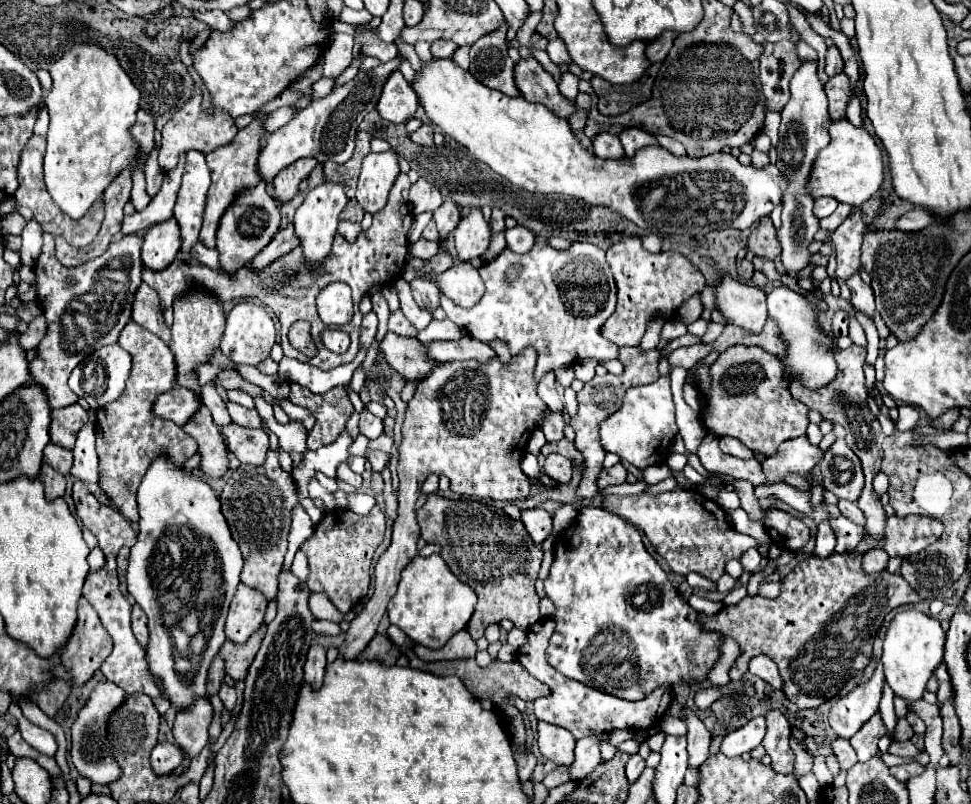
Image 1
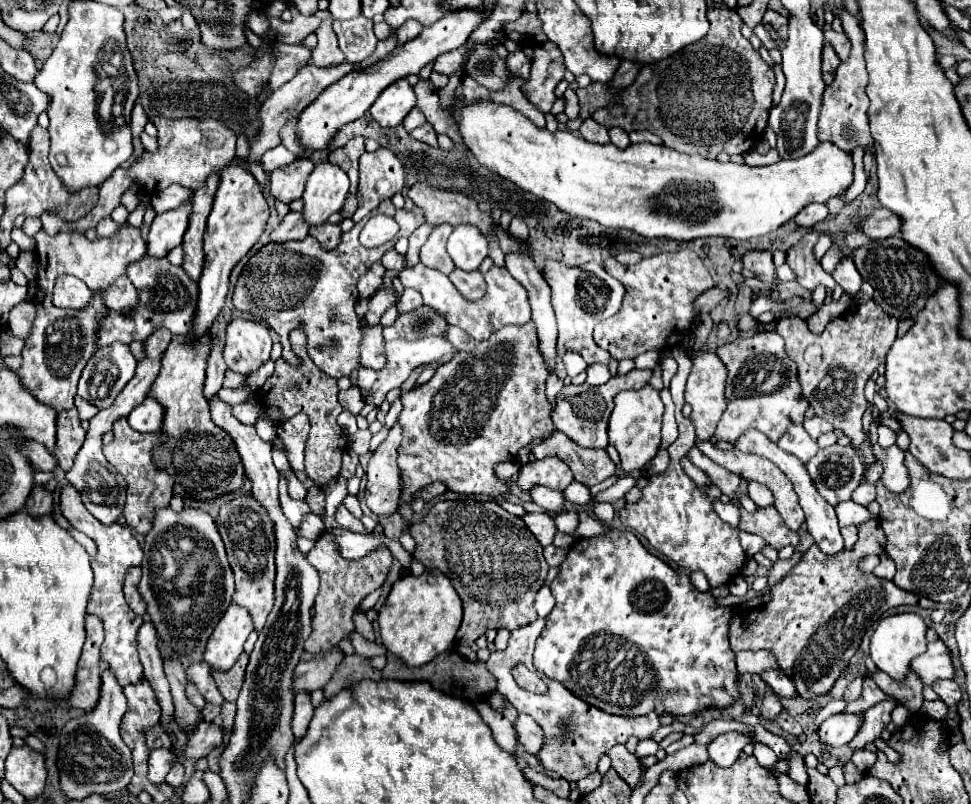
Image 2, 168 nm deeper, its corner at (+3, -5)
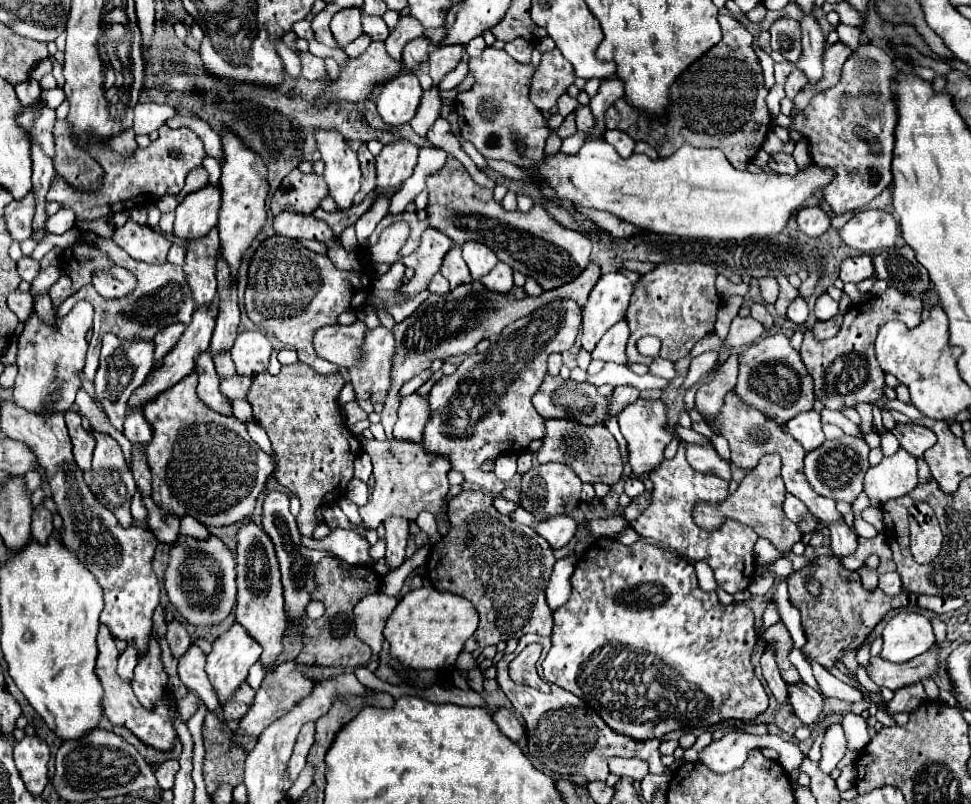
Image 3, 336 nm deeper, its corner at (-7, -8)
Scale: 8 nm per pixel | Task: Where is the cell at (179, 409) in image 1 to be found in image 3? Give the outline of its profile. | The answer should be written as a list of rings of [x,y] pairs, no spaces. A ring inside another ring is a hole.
[[[134,411],[124,421],[124,435],[130,439],[130,443],[146,443],[150,441],[150,423],[146,417],[142,417],[142,411]]]

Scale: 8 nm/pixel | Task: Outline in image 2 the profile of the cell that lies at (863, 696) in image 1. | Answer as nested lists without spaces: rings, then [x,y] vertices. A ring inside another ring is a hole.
[[[834,714],[834,716],[826,718],[822,722],[822,726],[818,728],[820,742],[826,746],[848,744],[856,736],[856,732],[860,728],[860,720],[862,720],[862,716],[858,716],[858,714]]]

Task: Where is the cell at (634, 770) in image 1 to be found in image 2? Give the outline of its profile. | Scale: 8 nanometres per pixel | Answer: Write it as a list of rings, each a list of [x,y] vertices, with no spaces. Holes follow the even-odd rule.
[[[614,746],[610,752],[608,752],[610,760],[612,760],[612,768],[626,780],[626,784],[630,788],[634,788],[642,776],[642,766],[640,766],[640,760],[630,754],[626,750],[626,746]]]

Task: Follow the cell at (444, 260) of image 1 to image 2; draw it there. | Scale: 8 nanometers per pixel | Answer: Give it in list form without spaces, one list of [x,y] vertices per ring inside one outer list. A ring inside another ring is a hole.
[[[440,224],[440,226],[434,228],[428,242],[420,250],[420,262],[422,264],[426,264],[430,268],[436,268],[444,274],[450,274],[456,268],[454,262],[448,258],[448,252],[446,252],[446,240],[448,240],[452,230],[454,228],[448,226],[448,224]]]

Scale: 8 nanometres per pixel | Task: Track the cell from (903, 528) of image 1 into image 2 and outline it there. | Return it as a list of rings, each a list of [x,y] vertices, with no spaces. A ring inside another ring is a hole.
[[[876,520],[862,522],[858,526],[860,540],[852,550],[842,550],[834,556],[824,554],[816,544],[810,546],[808,552],[802,554],[800,562],[778,582],[772,586],[772,602],[754,610],[740,610],[732,618],[730,626],[730,646],[734,652],[740,650],[770,650],[776,660],[780,662],[780,668],[788,678],[796,682],[796,690],[802,698],[814,698],[824,692],[828,692],[838,676],[846,670],[848,660],[856,654],[860,640],[864,632],[880,620],[880,616],[892,608],[902,604],[922,604],[922,598],[916,594],[910,594],[902,588],[898,588],[890,580],[878,580],[874,574],[864,574],[858,570],[858,560],[868,554],[884,554],[886,538],[884,530],[880,530],[880,524]]]

